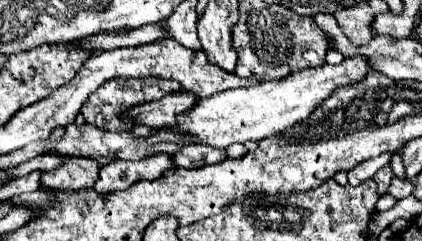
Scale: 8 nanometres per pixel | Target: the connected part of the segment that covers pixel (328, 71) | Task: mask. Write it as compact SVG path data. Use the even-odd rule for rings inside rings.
M346 57L338 65L324 63L320 67L312 67L306 71L296 71L280 81L256 83L254 87L230 89L208 99L198 99L196 107L178 117L178 131L194 135L202 145L224 149L232 143L246 143L248 139L264 139L268 135L278 135L294 127L294 123L302 123L314 113L318 103L324 103L334 91L342 87L350 87L366 79L372 71L370 59L366 57Z

